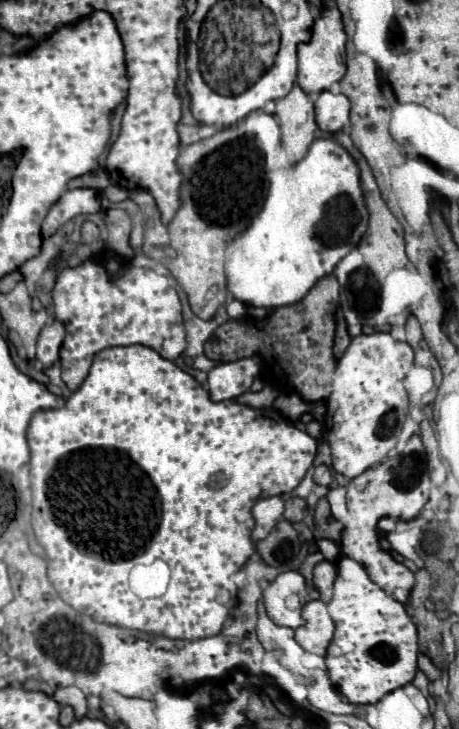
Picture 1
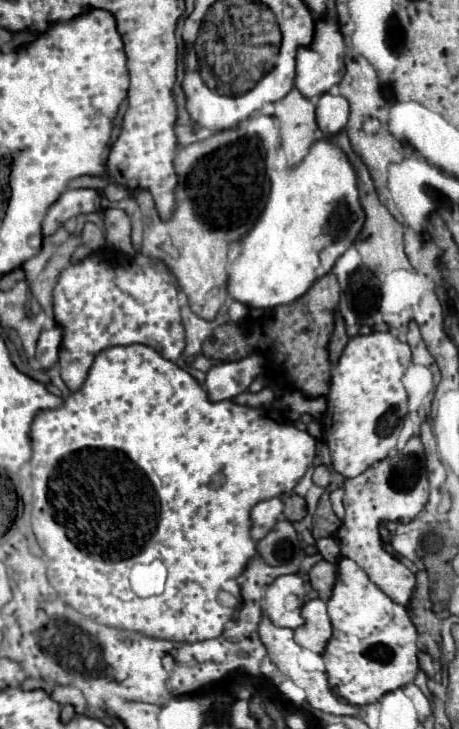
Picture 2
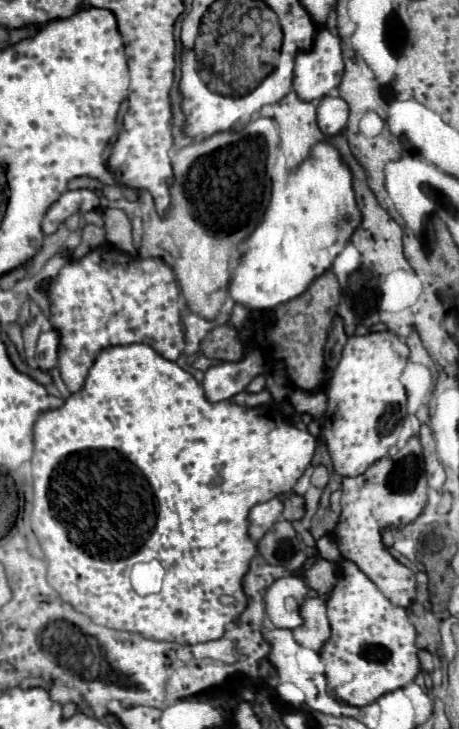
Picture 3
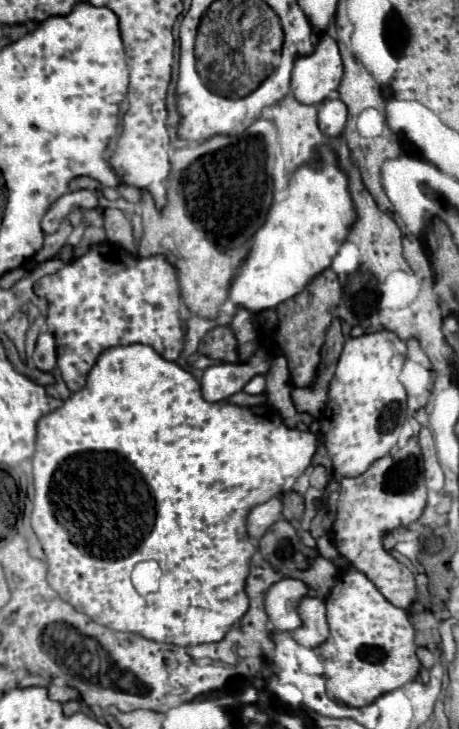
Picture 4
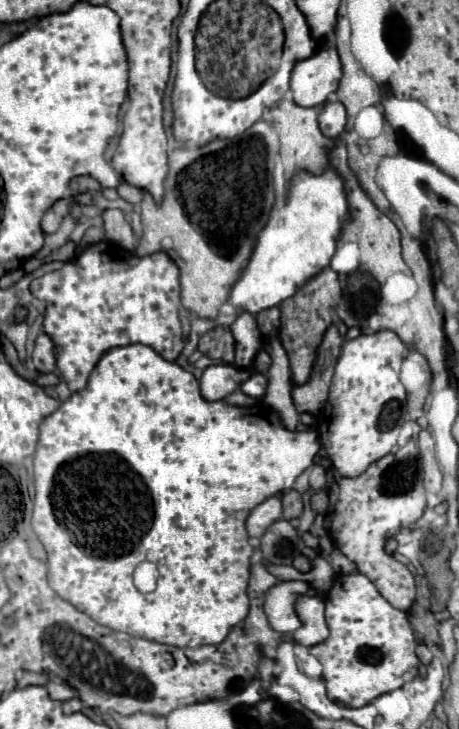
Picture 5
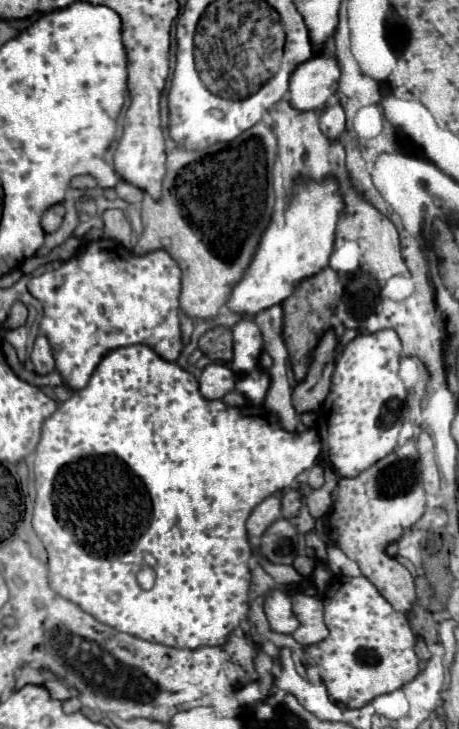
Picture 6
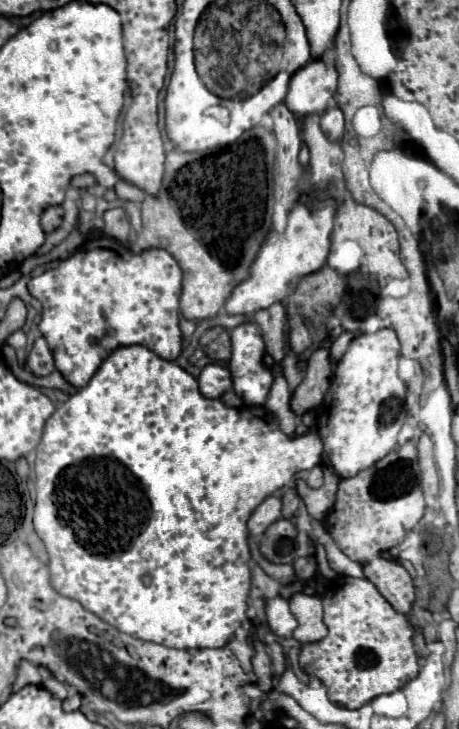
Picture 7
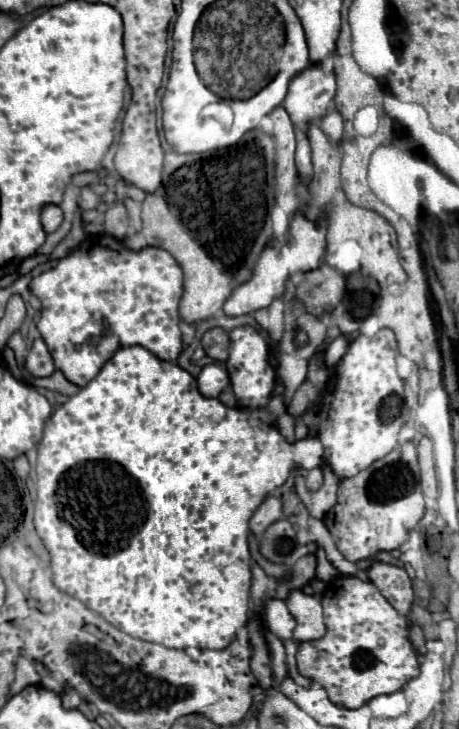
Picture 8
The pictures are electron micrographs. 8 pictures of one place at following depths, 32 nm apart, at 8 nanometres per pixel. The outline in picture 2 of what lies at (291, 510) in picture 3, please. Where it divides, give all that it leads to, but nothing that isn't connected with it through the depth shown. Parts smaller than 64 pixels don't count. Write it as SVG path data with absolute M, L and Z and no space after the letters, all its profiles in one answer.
M296 494L288 496L286 502L284 502L284 516L286 516L290 522L302 520L302 518L306 516L306 502L304 502L304 498L300 498L300 496L296 496Z

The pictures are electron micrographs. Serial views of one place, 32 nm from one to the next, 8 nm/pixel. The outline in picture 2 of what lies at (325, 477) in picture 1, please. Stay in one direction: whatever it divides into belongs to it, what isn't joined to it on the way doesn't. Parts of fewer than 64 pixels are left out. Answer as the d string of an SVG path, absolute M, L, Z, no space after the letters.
M316 466L312 480L314 480L314 484L318 484L318 486L326 488L326 486L330 484L330 470L328 470L326 466Z

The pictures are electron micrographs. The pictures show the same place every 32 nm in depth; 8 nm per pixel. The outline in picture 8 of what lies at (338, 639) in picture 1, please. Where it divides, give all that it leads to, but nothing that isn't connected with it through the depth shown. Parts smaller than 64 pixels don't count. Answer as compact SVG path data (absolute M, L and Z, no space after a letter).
M338 576L328 582L322 596L326 636L298 646L298 670L326 688L328 698L344 708L360 708L380 694L400 690L420 672L416 650L410 642L406 616L398 614L372 582Z

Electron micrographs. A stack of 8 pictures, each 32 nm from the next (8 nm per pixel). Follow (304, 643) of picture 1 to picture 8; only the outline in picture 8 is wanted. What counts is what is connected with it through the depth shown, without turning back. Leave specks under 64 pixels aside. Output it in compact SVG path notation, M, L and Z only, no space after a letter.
M294 590L288 596L286 604L298 622L294 628L294 640L310 642L320 640L326 634L326 626L322 622L322 604L316 596L308 596L300 590Z

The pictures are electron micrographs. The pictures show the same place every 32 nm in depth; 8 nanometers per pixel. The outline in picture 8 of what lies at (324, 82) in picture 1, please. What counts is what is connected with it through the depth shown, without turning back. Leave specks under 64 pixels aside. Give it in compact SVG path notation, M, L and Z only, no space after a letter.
M310 64L306 70L302 70L298 76L292 78L286 100L284 100L284 108L288 108L288 114L292 116L292 122L296 124L296 138L298 138L298 148L296 148L296 166L298 172L302 176L302 180L310 180L312 176L312 164L310 164L310 146L306 140L306 128L308 128L308 120L314 118L322 118L328 108L330 108L330 100L336 94L336 76L334 72L324 72L322 64Z

